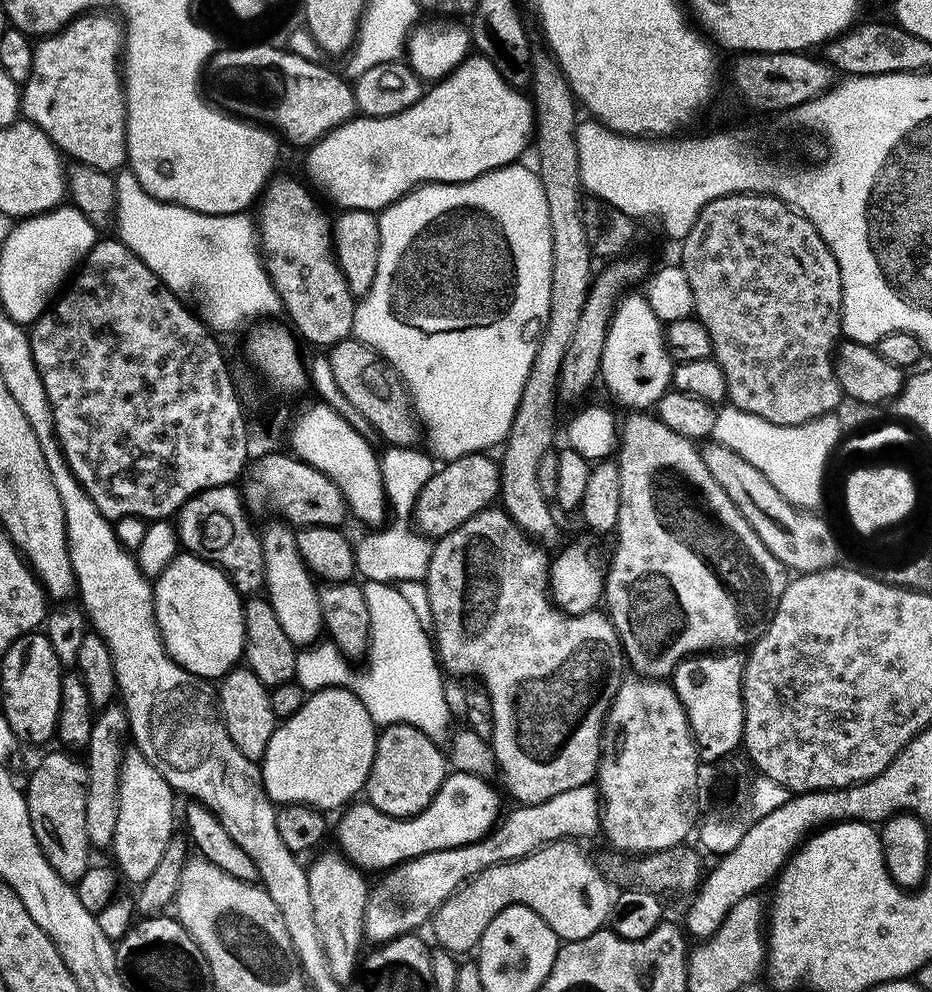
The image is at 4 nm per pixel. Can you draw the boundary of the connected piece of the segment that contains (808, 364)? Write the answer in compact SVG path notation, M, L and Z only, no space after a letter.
M736 192L733 196L714 198L696 216L694 226L690 226L690 234L686 234L680 248L679 267L684 269L686 279L690 281L690 290L694 290L694 315L706 326L710 333L713 359L719 365L726 378L729 403L743 412L754 413L766 418L775 425L802 425L818 417L835 413L840 402L844 400L840 383L833 372L833 356L835 347L842 336L842 313L844 310L844 287L842 274L830 246L818 234L814 225L791 204L775 194L753 194Z

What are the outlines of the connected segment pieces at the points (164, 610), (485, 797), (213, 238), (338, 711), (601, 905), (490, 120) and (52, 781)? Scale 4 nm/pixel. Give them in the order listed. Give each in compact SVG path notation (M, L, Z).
M178 554L172 559L170 566L166 566L166 570L155 577L152 593L160 639L164 641L167 652L187 672L206 681L216 682L241 663L244 654L244 600L235 584L217 565L209 564L207 560L191 554Z
M449 771L430 806L413 816L391 816L373 804L353 803L343 809L344 817L334 828L334 836L336 832L336 840L340 843L337 844L339 851L357 868L379 873L422 854L478 842L496 827L496 821L502 816L501 793L496 793L488 784L491 783L483 776Z
M121 170L115 177L115 235L170 291L185 294L193 288L200 295L202 316L209 328L228 332L243 320L256 322L281 311L280 299L264 268L258 228L251 215L195 212L155 200L130 170Z
M323 688L320 692L311 693L292 717L277 723L264 751L264 758L259 761L258 767L266 794L277 806L308 804L321 810L343 809L359 797L356 795L364 792L364 784L374 762L377 735L378 726L350 688Z
M572 838L556 840L521 860L488 868L463 884L430 921L430 929L436 935L435 943L453 954L468 952L471 948L473 951L482 934L486 934L486 926L511 904L534 910L534 914L541 916L564 942L599 932L610 916L610 885L576 844L579 843Z
M472 54L461 61L445 78L435 81L425 91L422 99L414 102L414 106L402 110L402 114L394 114L393 116L365 116L360 114L348 120L342 126L327 132L318 143L311 145L307 149L308 158L304 162L304 168L308 171L309 178L307 177L307 179L310 181L311 187L317 193L325 192L334 203L341 204L339 206L341 209L351 210L357 208L363 212L379 213L381 210L389 208L396 200L400 200L407 192L414 191L415 188L419 188L422 184L461 184L467 180L478 178L487 172L493 172L496 168L505 168L508 164L515 164L521 159L520 155L523 154L524 147L527 144L529 147L533 136L534 104L532 100L521 89L511 88L502 78L502 74L498 74L498 70L492 68L492 63L485 56Z
M68 750L48 752L36 764L32 777L26 784L28 797L28 813L30 826L34 826L34 838L38 838L38 846L42 846L42 854L46 854L46 862L54 866L54 874L62 878L67 884L75 885L86 874L86 870L93 863L94 849L90 838L86 834L86 798L88 797L88 766L79 755Z

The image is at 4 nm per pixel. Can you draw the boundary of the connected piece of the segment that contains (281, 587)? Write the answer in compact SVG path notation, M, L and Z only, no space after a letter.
M273 521L261 531L264 592L274 607L274 614L286 636L292 644L304 648L314 644L323 631L319 589L304 559L298 553L295 529L283 521Z

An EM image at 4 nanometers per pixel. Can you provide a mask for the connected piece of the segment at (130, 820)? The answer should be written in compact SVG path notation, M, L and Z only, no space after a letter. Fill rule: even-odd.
M128 750L120 764L120 785L118 786L118 826L114 826L114 838L110 849L116 855L115 867L119 875L133 880L136 886L158 866L168 843L172 841L172 823L178 820L174 789L162 778L162 774L139 750Z

